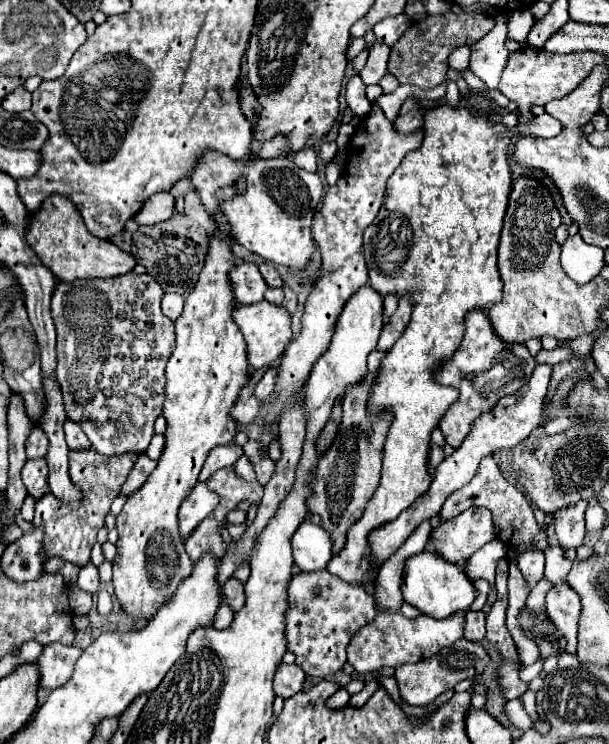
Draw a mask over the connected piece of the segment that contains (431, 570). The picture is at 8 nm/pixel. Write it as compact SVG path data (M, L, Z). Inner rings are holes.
M419 552L417 556L405 560L401 592L407 604L431 618L447 618L455 610L467 610L475 600L475 588L471 580L467 580L463 570L459 570L455 564L449 564L447 560L441 560L441 556L431 552Z

